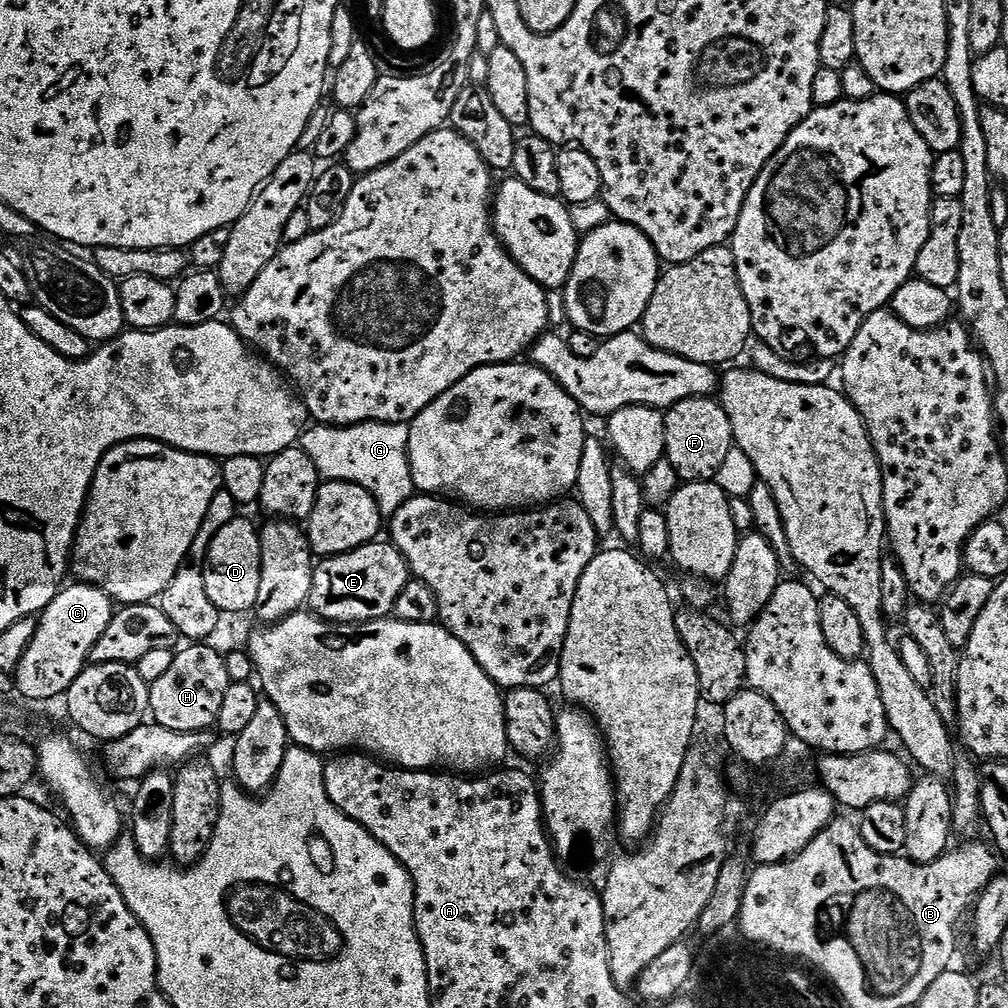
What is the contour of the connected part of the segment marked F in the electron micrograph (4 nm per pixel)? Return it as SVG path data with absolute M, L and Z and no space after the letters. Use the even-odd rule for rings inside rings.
M686 398L664 412L664 454L681 481L689 484L715 481L733 448L732 423L719 399Z

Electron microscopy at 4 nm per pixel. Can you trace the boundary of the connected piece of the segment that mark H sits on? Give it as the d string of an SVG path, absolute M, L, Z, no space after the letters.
M192 642L181 647L175 653L170 670L148 689L151 719L171 732L207 733L208 727L211 729L215 725L230 681L224 656L208 647L212 646L204 642Z

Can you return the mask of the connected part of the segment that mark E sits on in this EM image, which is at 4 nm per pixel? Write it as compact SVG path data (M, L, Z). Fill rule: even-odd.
M380 543L364 544L361 548L355 548L341 556L321 559L313 570L313 586L306 603L307 607L321 620L327 620L330 624L365 624L371 620L391 617L399 595L410 581L410 573L404 555L392 543Z

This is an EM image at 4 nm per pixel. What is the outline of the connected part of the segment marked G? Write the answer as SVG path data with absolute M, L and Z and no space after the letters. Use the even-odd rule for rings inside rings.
M407 424L312 426L303 433L302 447L306 454L310 454L310 458L314 458L314 466L318 466L325 481L341 480L347 484L362 486L376 499L381 513L390 518L414 494L412 471L408 461L408 430Z

